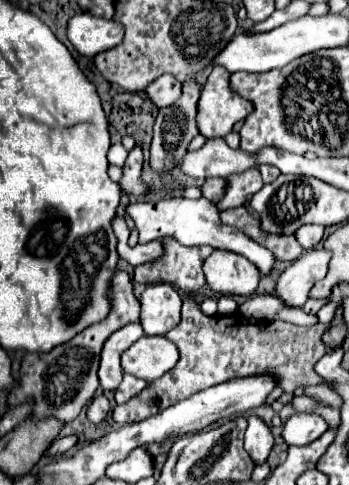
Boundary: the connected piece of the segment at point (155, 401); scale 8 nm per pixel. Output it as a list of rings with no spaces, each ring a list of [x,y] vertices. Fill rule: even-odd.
[[[186,298],[182,304],[180,324],[166,334],[166,338],[174,342],[180,350],[178,364],[162,378],[148,384],[148,388],[144,388],[140,396],[134,396],[132,400],[128,400],[128,404],[116,406],[112,416],[118,424],[140,422],[166,410],[168,406],[180,400],[190,398],[200,390],[206,390],[230,378],[250,376],[266,370],[274,372],[280,378],[280,388],[284,388],[284,392],[290,394],[300,386],[302,388],[316,384],[330,386],[324,378],[320,378],[314,372],[314,364],[320,360],[322,354],[326,354],[326,348],[320,340],[324,328],[328,326],[320,322],[306,328],[280,320],[262,322],[254,318],[244,318],[238,312],[232,316],[204,316],[198,304],[192,298]]]

